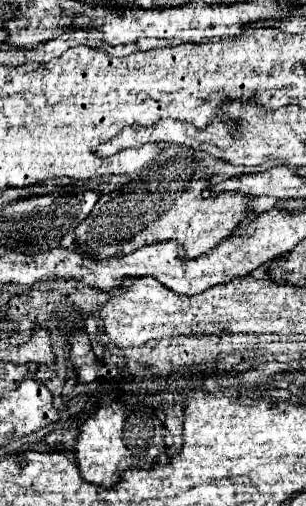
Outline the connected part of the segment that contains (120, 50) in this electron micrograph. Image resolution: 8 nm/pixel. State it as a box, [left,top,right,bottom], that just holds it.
[104,43,137,57]

